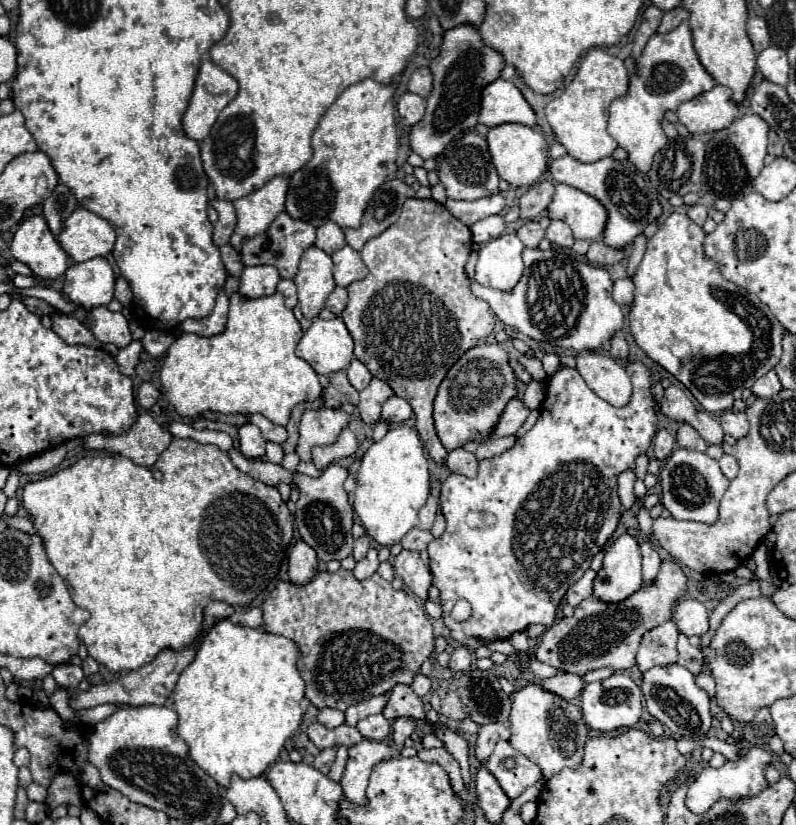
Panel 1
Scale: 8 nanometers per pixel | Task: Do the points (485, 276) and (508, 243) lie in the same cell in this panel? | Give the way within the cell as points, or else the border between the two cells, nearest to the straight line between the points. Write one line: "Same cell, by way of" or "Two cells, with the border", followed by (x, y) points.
Same cell, by way of (497, 262)

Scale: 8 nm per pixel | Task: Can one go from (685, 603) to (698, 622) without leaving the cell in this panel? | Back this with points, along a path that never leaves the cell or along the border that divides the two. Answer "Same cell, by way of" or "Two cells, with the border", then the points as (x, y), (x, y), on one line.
Same cell, by way of (696, 611)

